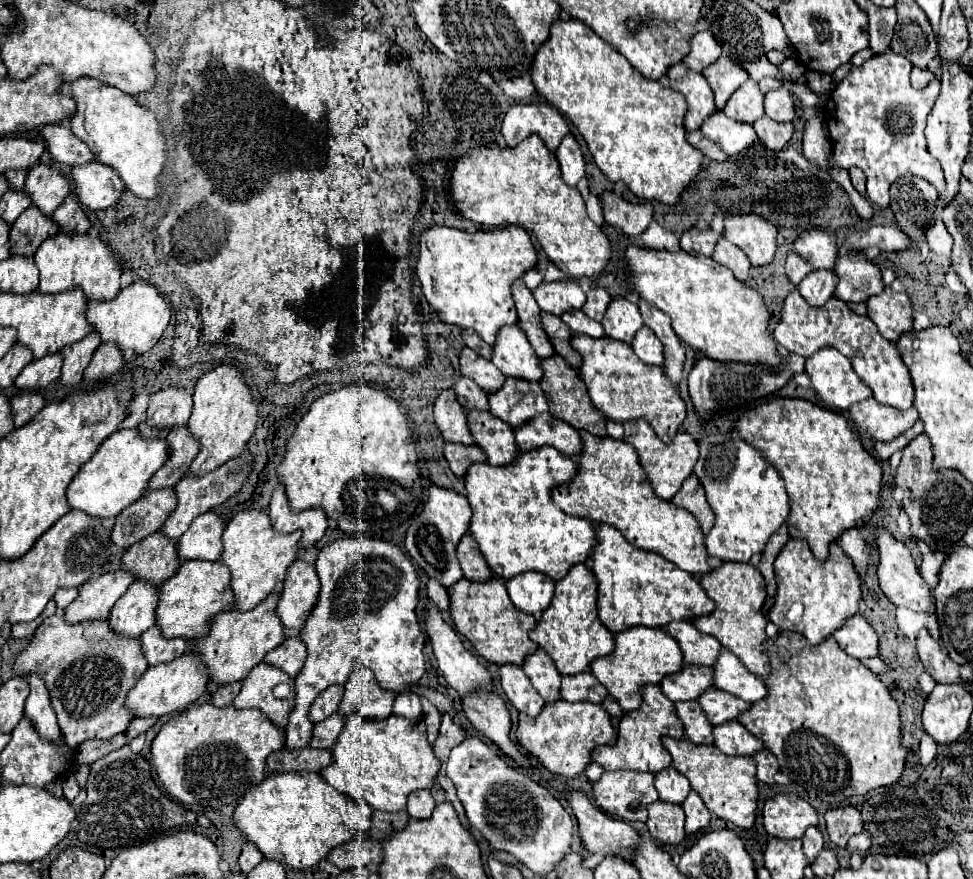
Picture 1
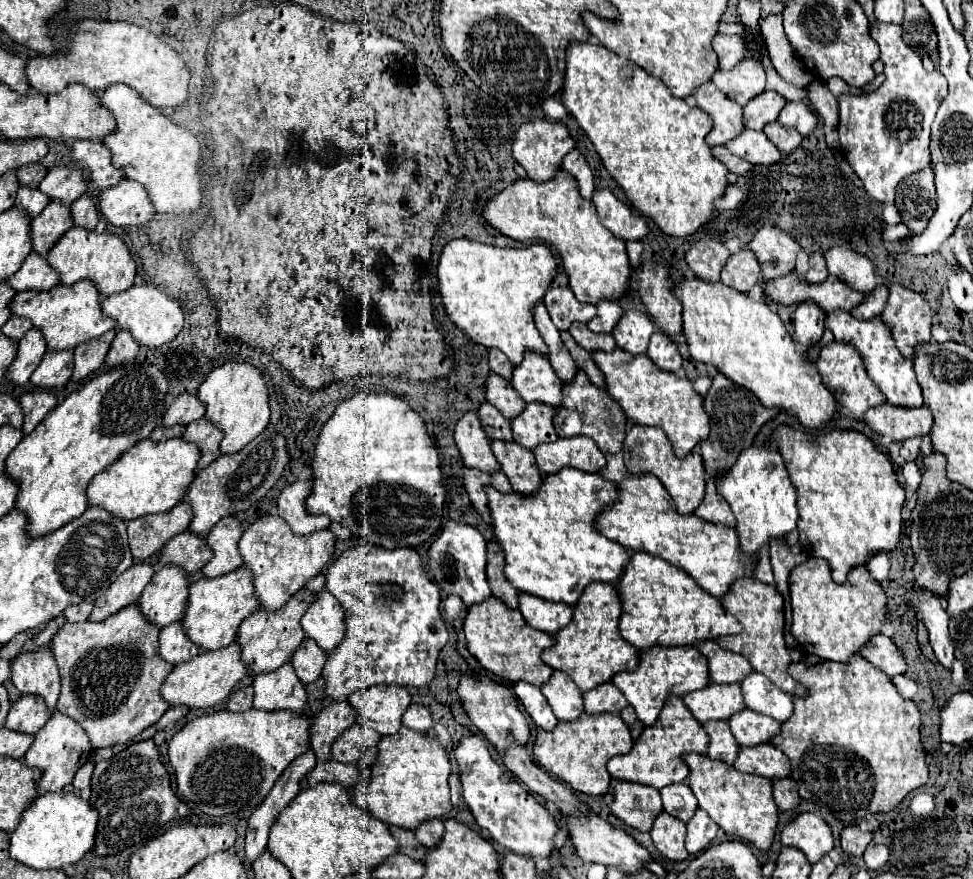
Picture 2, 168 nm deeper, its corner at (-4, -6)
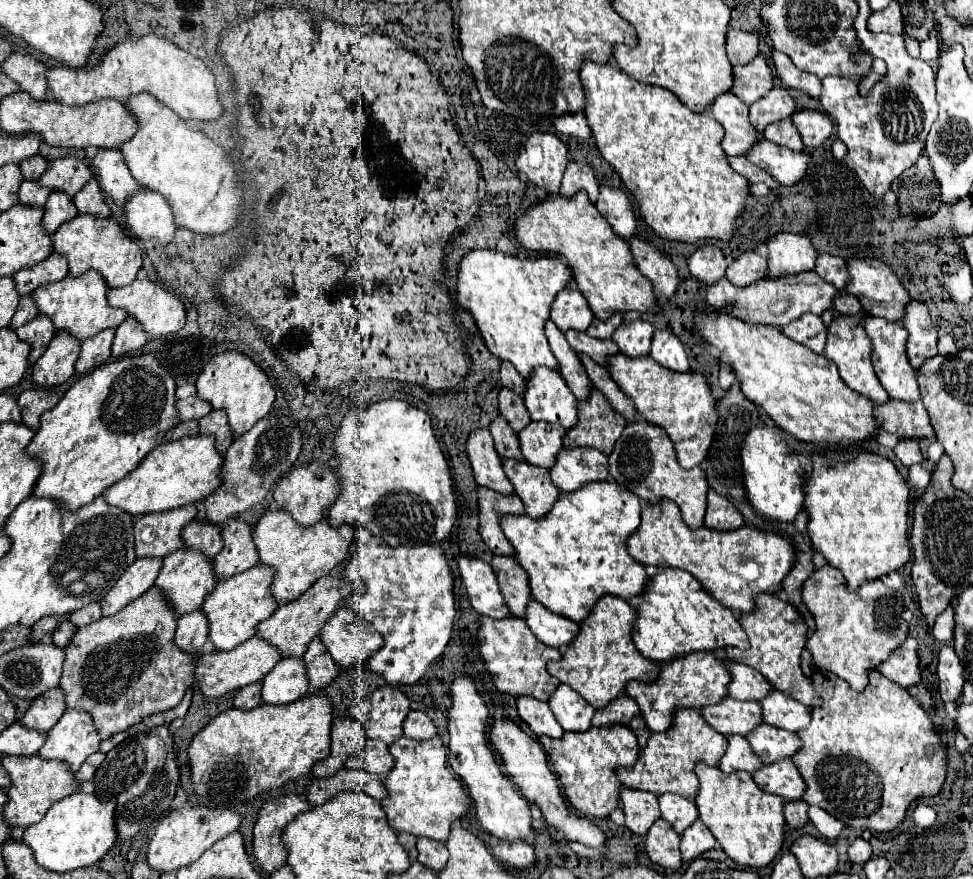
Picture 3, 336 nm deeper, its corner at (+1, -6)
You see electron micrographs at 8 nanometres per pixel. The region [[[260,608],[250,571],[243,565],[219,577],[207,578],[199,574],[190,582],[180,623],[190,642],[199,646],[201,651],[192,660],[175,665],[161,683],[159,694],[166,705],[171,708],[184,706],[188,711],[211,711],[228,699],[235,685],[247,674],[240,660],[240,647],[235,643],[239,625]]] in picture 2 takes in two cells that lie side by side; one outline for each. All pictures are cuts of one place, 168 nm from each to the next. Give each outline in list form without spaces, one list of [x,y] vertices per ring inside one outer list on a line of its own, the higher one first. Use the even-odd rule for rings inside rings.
[[[241,565],[219,577],[207,578],[199,574],[198,578],[192,580],[180,623],[190,642],[199,646],[200,650],[220,650],[235,641],[241,621],[260,608],[250,571]]]
[[[233,641],[220,650],[201,650],[199,655],[188,662],[177,664],[161,683],[160,696],[171,708],[184,706],[190,710],[212,710],[225,702],[235,685],[246,676],[245,666],[240,660],[240,647]]]

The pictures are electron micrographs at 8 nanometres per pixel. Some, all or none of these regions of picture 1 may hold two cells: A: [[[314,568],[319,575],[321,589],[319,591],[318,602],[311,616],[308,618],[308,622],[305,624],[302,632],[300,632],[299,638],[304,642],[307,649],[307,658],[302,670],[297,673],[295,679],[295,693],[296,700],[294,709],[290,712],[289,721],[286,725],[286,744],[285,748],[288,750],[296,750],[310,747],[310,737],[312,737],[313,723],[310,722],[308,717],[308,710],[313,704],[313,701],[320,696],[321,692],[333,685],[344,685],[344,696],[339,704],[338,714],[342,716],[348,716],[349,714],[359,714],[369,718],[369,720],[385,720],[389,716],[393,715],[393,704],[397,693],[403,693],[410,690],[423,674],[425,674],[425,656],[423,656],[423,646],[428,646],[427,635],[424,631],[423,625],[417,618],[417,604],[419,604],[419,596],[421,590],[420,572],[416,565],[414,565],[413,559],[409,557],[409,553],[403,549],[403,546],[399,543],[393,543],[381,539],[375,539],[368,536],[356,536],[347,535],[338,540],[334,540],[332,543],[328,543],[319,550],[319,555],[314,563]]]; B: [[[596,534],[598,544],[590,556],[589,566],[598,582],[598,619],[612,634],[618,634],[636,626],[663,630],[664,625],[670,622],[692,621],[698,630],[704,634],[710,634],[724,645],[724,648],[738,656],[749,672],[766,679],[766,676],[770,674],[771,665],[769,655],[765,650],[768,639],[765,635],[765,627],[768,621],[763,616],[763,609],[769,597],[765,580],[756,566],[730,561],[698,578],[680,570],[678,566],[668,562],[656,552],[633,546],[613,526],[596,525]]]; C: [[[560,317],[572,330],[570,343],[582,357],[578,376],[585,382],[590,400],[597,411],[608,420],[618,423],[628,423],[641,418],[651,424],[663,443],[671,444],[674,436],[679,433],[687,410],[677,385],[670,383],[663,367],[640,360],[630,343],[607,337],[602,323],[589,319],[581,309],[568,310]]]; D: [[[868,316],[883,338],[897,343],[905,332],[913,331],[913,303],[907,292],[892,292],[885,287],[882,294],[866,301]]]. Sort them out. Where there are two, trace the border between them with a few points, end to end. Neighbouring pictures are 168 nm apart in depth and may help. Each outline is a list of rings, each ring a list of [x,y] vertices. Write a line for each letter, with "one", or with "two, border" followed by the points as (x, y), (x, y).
A: two, border (344, 684), (359, 667), (364, 666), (372, 672), (376, 681), (382, 687), (396, 693)
B: two, border (699, 578), (700, 585), (714, 604), (714, 607), (706, 615), (699, 615), (691, 620)
C: two, border (573, 335), (585, 334), (596, 338), (605, 336)
D: one

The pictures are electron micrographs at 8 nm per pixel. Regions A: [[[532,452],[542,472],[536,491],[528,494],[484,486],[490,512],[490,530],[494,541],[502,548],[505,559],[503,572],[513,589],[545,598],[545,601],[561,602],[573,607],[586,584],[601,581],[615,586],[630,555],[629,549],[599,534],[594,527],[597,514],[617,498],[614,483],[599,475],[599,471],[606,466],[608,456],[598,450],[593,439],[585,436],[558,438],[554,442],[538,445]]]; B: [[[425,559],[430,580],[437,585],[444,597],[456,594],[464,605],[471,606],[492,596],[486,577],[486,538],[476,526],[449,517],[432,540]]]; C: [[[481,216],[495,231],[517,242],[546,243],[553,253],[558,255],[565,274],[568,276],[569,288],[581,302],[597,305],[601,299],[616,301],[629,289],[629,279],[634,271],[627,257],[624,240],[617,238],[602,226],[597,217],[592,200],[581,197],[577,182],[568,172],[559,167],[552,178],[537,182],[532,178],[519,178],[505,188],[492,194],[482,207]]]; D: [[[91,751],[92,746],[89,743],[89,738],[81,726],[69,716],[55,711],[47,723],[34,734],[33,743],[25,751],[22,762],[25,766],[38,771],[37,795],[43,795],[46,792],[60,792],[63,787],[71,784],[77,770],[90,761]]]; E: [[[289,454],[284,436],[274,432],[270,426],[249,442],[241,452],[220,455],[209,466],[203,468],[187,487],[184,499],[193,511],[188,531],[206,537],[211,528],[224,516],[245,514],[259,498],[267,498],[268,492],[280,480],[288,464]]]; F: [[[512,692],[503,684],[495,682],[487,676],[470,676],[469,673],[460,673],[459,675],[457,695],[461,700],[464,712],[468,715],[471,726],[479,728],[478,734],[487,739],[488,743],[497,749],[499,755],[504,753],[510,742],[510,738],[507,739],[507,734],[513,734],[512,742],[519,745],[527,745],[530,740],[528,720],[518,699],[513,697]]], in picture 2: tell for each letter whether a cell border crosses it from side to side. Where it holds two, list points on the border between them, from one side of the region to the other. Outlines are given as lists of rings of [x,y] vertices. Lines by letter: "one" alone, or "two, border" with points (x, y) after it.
A: two, border (542, 473), (554, 472), (563, 466), (576, 467), (598, 473)
B: one
C: one
D: one
E: one
F: one

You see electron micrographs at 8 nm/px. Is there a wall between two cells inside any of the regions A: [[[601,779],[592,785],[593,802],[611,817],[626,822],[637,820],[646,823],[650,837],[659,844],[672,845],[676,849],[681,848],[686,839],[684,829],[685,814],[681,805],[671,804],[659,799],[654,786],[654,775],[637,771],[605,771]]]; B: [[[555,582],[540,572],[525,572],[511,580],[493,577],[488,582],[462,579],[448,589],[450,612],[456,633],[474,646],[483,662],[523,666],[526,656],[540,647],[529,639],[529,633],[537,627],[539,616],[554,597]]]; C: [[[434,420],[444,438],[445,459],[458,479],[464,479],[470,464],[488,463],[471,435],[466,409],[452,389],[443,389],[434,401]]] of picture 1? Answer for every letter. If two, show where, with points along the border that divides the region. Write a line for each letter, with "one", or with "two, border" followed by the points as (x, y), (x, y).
A: two, border (660, 799), (656, 799), (646, 808), (646, 822)
B: two, border (506, 581), (504, 586), (512, 603), (521, 611), (538, 618)
C: two, border (444, 443), (460, 443), (475, 445)

